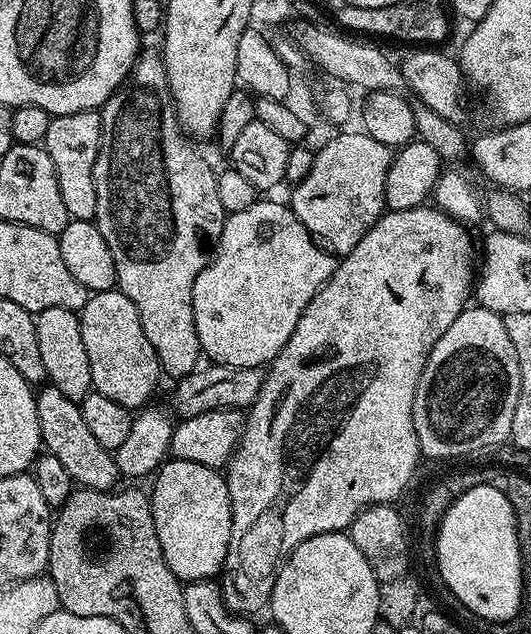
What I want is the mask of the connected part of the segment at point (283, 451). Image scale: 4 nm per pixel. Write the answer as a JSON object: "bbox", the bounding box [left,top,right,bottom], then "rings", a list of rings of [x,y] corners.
{"bbox":[221,206,477,618],"rings":[[[424,206],[414,208],[413,210],[390,210],[384,211],[383,217],[380,218],[369,230],[369,234],[365,234],[365,238],[361,238],[361,242],[357,242],[357,246],[353,246],[353,250],[349,250],[336,263],[335,272],[327,281],[321,291],[312,298],[309,306],[305,306],[305,310],[301,314],[301,318],[297,322],[297,330],[293,330],[293,334],[289,338],[287,345],[276,354],[275,359],[269,365],[269,371],[264,375],[263,385],[257,394],[257,398],[251,403],[250,408],[246,409],[245,419],[243,422],[243,436],[239,440],[239,447],[235,449],[235,453],[231,456],[231,462],[225,469],[225,479],[227,481],[227,489],[229,490],[229,498],[231,499],[231,537],[229,538],[229,546],[225,554],[225,562],[221,573],[221,587],[223,590],[223,603],[226,604],[230,612],[234,612],[240,616],[248,618],[254,617],[254,612],[259,612],[268,607],[271,603],[271,595],[273,594],[273,586],[275,579],[279,573],[279,567],[289,558],[289,554],[297,546],[301,546],[301,542],[305,542],[309,538],[313,538],[317,534],[329,534],[330,532],[341,532],[350,529],[351,523],[357,518],[357,514],[363,508],[368,508],[371,504],[391,504],[395,499],[402,497],[408,491],[409,485],[412,483],[411,475],[415,472],[415,467],[421,461],[421,453],[419,451],[419,443],[417,442],[417,430],[413,426],[413,402],[417,394],[417,382],[421,378],[421,374],[425,370],[425,362],[429,358],[429,354],[433,350],[433,346],[437,346],[437,338],[441,338],[441,334],[445,334],[445,330],[449,330],[449,326],[453,326],[453,322],[463,313],[464,308],[468,307],[469,297],[473,292],[473,281],[477,276],[477,248],[471,245],[471,236],[468,225],[461,224],[459,221],[447,215],[434,206]]]}

